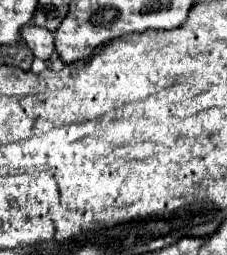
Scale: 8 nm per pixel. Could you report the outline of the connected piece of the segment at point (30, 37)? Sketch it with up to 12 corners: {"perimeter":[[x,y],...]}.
{"perimeter":[[37,25],[21,27],[21,37],[43,61],[55,51],[53,33]]}

